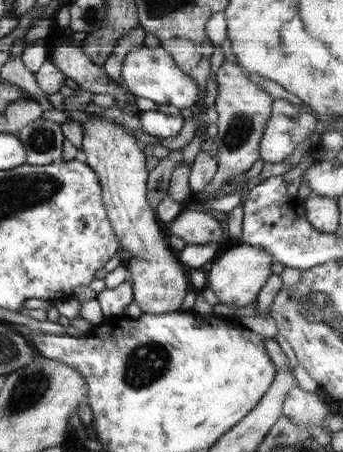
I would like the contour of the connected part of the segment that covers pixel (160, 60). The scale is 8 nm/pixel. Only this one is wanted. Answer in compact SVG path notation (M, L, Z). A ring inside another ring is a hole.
M161 47L135 48L125 54L121 67L124 85L137 97L146 97L156 104L174 105L179 109L193 109L199 95L199 85L186 73L183 73L166 49Z

